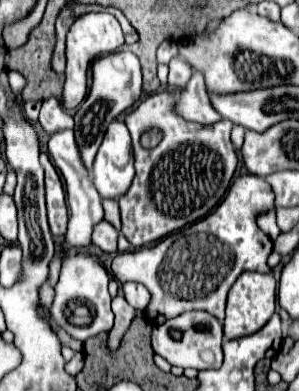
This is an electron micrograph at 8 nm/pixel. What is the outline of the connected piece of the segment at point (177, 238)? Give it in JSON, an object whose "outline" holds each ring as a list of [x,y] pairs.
{"outline":[[[242,175],[230,185],[214,213],[170,233],[152,247],[118,253],[112,261],[112,273],[120,283],[138,281],[146,285],[152,299],[144,317],[150,325],[192,309],[208,311],[218,321],[224,321],[226,295],[238,275],[244,271],[270,271],[266,259],[272,253],[272,241],[256,223],[258,215],[270,209],[274,209],[274,193],[266,179],[260,175]]]}

